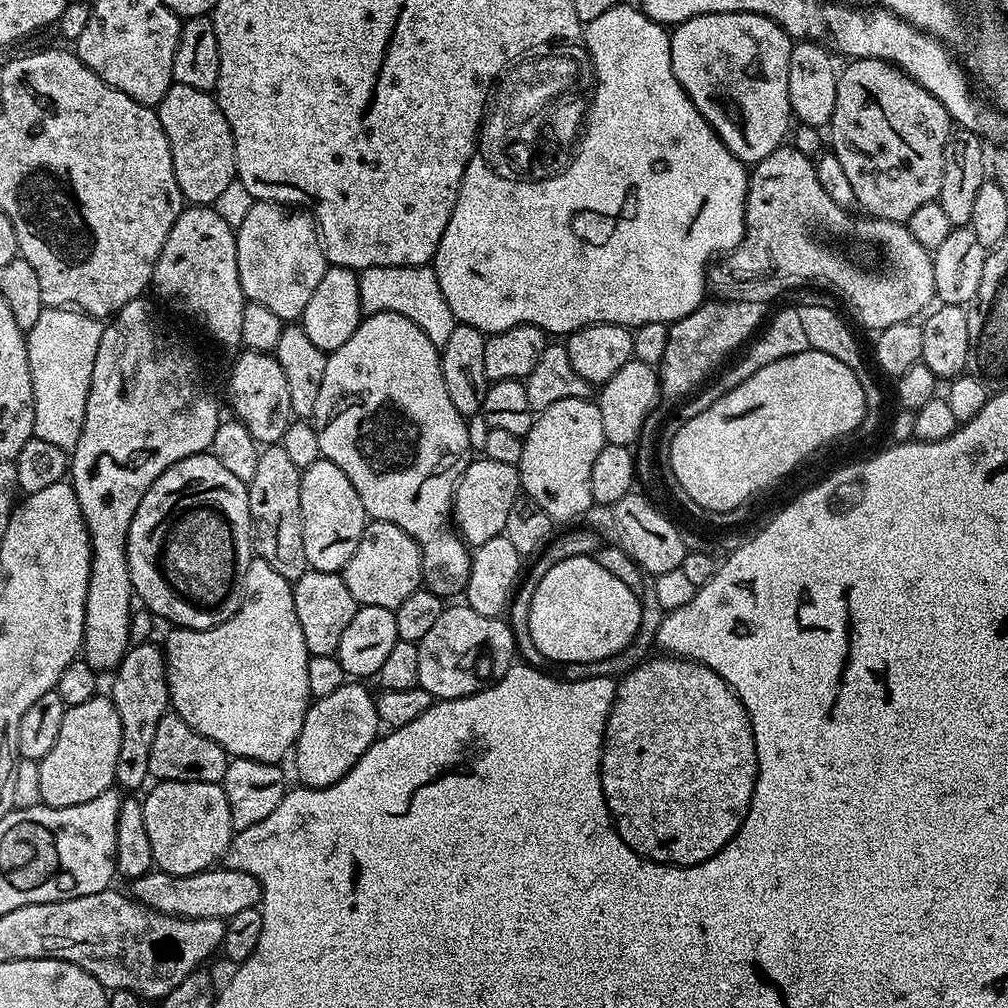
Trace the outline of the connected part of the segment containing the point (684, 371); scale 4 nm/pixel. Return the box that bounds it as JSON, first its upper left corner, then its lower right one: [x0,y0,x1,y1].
[657,299,768,401]

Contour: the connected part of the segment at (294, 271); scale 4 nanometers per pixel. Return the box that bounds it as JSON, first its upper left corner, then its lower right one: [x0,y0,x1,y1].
[235,202,330,322]

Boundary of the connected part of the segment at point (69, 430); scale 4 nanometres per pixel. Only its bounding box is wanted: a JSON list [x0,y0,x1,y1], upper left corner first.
[26,306,104,453]

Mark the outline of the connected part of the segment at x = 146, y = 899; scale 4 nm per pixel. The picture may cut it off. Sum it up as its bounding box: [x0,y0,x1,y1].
[130,866,262,922]

